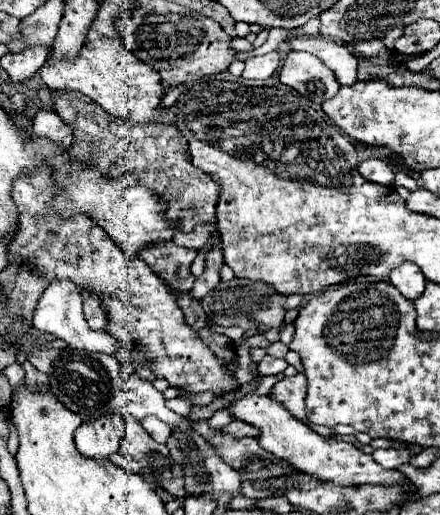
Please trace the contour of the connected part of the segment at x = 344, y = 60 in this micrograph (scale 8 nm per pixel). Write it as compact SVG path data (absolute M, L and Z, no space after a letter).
M298 36L290 40L292 50L304 50L314 56L318 56L324 64L328 62L328 68L334 72L338 84L350 86L354 84L356 78L356 68L358 68L358 58L342 44L334 40L326 40L320 36Z

